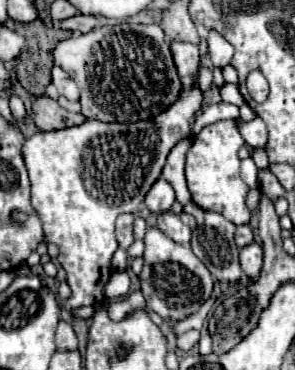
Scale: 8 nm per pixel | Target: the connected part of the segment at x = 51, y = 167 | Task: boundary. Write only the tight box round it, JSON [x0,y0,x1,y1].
[23,85,203,313]

